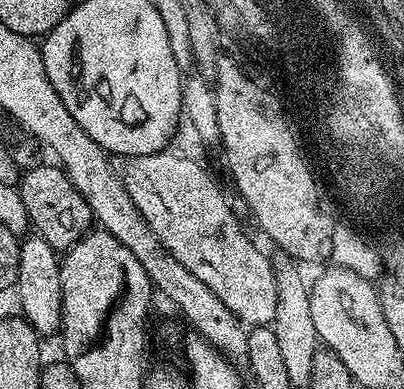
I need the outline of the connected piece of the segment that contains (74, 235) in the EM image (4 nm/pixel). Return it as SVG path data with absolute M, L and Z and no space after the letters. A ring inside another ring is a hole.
M49 163L38 164L27 172L25 169L16 187L30 219L29 227L42 236L44 242L48 242L48 246L52 246L55 252L65 254L72 245L80 242L80 238L84 238L87 232L91 231L95 219L80 190L72 186L72 182L57 163Z

